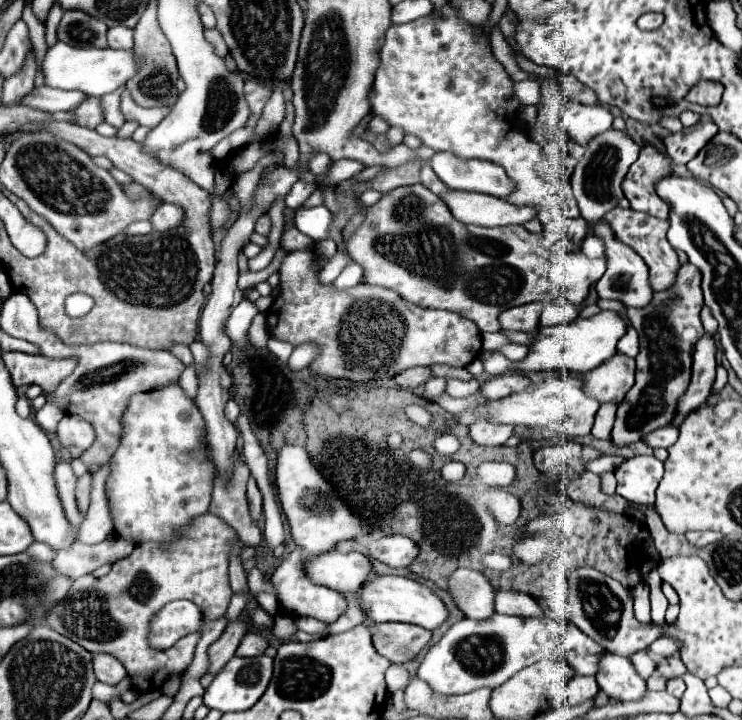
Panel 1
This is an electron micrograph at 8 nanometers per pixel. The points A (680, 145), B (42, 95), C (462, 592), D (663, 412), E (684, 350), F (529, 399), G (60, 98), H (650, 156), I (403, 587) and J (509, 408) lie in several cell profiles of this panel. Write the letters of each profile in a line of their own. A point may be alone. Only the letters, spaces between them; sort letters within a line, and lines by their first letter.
A
B G
C
D E
F J
H
I

